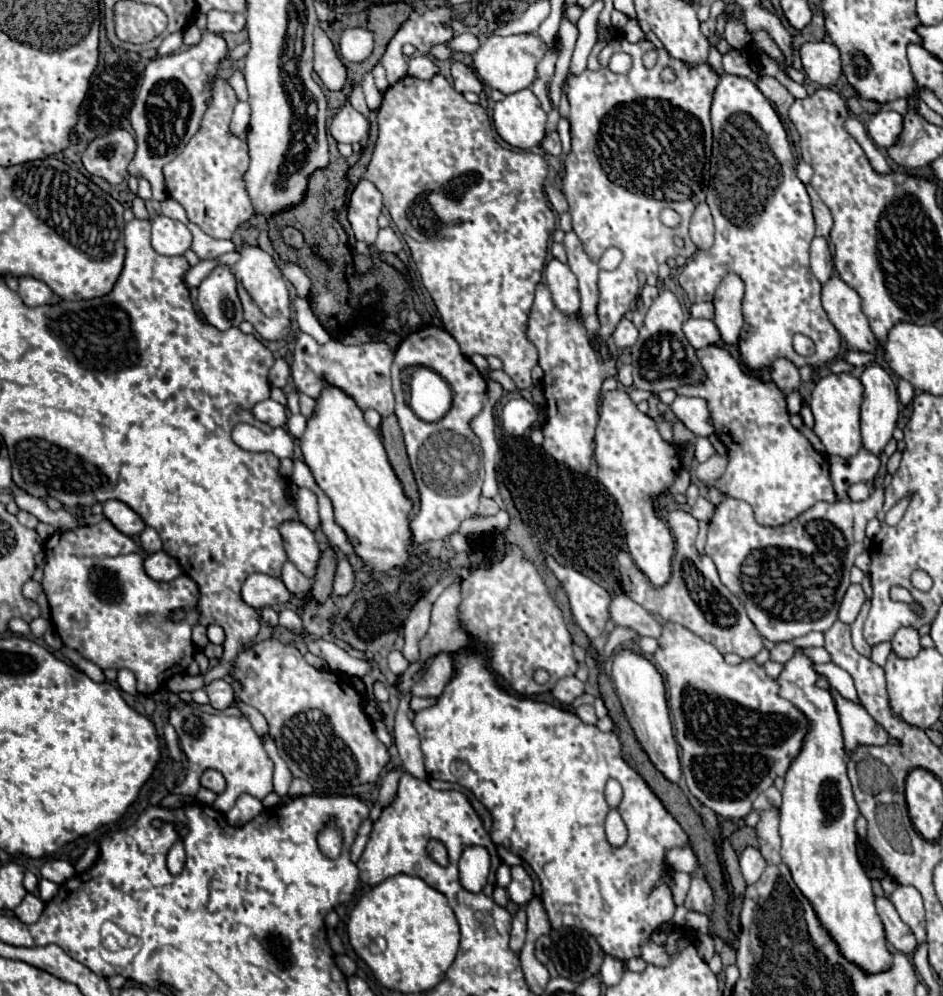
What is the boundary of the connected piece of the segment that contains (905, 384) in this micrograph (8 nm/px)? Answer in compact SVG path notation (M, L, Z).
M899 381L899 385L897 385L897 391L899 391L899 399L901 399L901 403L911 403L911 399L913 399L913 385L909 383L909 381Z

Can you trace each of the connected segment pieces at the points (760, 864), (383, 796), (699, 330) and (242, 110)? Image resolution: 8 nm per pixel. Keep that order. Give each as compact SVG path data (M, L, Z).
M745 847L739 855L739 865L741 865L741 873L743 873L745 881L755 883L761 877L767 863L763 861L763 855L759 853L759 849Z
M391 769L381 779L381 785L379 785L379 803L383 807L389 805L395 799L395 795L397 795L397 783L399 783L401 775L403 775L403 769Z
M693 317L687 319L683 325L683 333L695 349L719 343L719 331L715 323L709 319L693 319Z
M237 103L235 107L235 113L233 113L233 121L231 121L231 133L235 137L241 137L247 133L247 127L249 127L249 103Z

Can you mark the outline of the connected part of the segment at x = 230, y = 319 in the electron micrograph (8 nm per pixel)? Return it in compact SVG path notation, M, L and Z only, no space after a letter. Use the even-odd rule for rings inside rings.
M217 267L199 285L199 307L205 319L219 331L239 327L243 321L243 307L235 287L237 281L229 267Z

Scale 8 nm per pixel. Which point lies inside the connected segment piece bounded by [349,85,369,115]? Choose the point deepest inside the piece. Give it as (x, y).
(357, 100)

